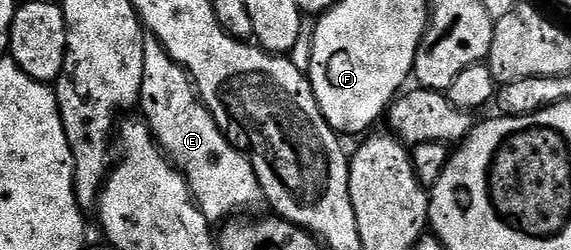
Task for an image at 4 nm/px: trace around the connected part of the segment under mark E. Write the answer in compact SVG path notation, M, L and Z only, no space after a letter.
M150 35L145 37L139 112L142 112L140 115L149 125L149 131L162 153L188 182L189 193L197 201L197 208L211 222L224 222L244 213L241 212L244 208L262 203L259 178L248 155L242 149L235 148L222 134L215 118L201 103L188 72L180 68L167 54L165 47Z

